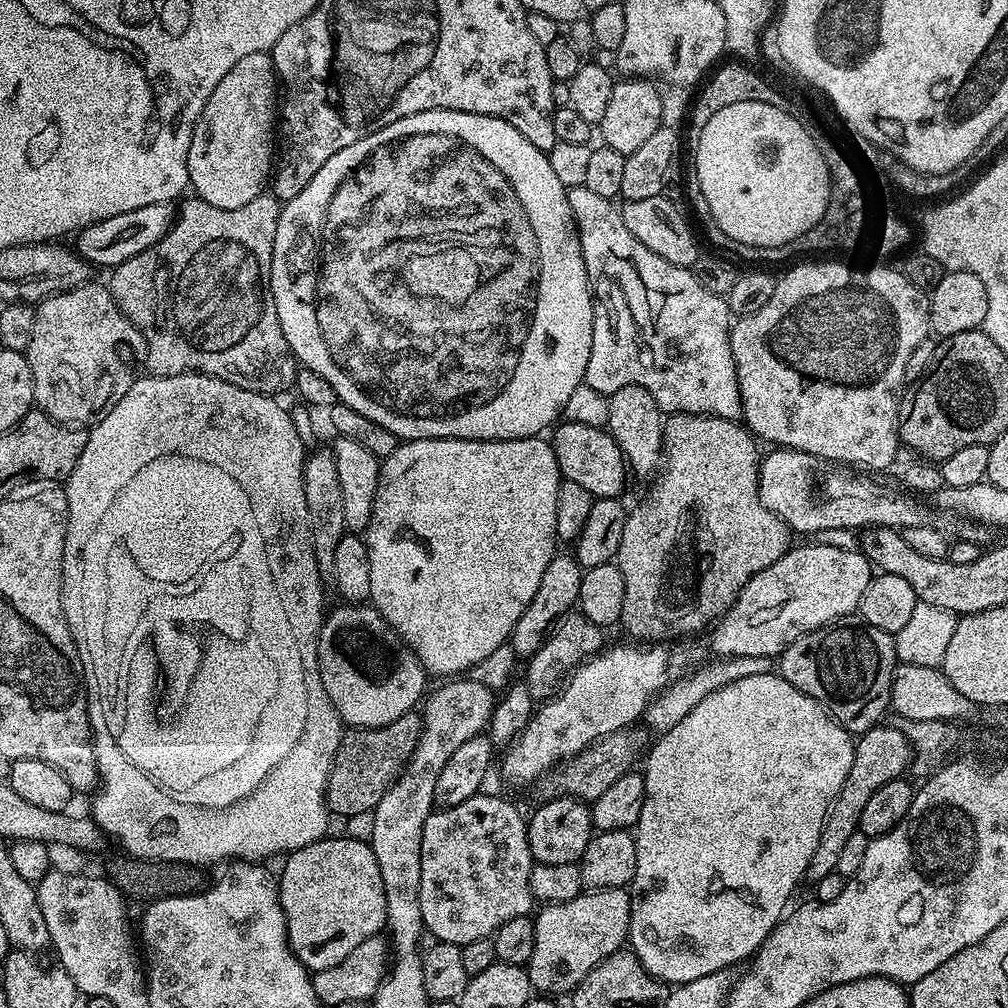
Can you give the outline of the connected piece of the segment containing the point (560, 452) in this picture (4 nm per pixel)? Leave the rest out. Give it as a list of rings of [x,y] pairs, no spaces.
[[[564,420],[551,429],[550,443],[563,479],[578,482],[578,486],[590,490],[594,498],[621,495],[620,491],[623,490],[628,476],[630,477],[630,469],[620,447],[603,427],[595,428],[582,422]]]

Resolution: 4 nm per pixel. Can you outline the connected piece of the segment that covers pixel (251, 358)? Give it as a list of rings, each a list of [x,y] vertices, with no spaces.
[[[261,194],[254,202],[246,202],[246,206],[238,206],[238,210],[222,210],[218,206],[210,206],[199,198],[185,199],[184,205],[178,208],[178,215],[173,219],[172,229],[162,237],[150,250],[142,250],[142,254],[134,254],[117,268],[111,269],[109,280],[106,280],[108,293],[114,298],[118,310],[126,314],[126,318],[142,334],[144,346],[142,355],[148,363],[147,371],[153,376],[180,376],[184,372],[198,372],[202,376],[213,376],[228,384],[238,386],[242,390],[262,392],[265,394],[280,394],[293,387],[296,382],[298,361],[293,356],[286,342],[286,334],[282,334],[282,326],[278,322],[278,310],[274,306],[274,294],[270,286],[270,270],[274,254],[274,234],[278,230],[278,218],[282,207],[281,201],[271,194]]]

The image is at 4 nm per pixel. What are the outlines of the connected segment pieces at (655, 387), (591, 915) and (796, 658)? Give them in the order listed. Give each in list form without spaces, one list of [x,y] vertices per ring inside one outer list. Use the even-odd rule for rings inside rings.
[[[581,186],[567,189],[567,194],[592,293],[592,341],[583,383],[605,398],[622,390],[622,386],[637,384],[642,390],[650,390],[650,398],[654,398],[661,413],[685,412],[739,421],[742,416],[740,391],[734,354],[728,341],[727,299],[702,290],[689,269],[666,262],[666,258],[658,258],[658,254],[642,246],[642,242],[626,230],[623,219],[617,213],[615,216],[608,212],[609,201],[594,194],[594,190]]]
[[[597,888],[581,892],[578,898],[570,898],[570,902],[543,905],[539,909],[541,912],[536,912],[534,916],[534,952],[530,954],[526,965],[533,989],[540,994],[571,994],[582,982],[582,978],[586,978],[586,974],[590,974],[590,970],[598,966],[598,962],[621,951],[628,938],[631,901],[628,888]]]
[[[837,622],[827,624],[813,632],[807,632],[798,638],[778,657],[778,675],[786,678],[790,686],[802,690],[814,702],[818,702],[828,711],[833,720],[837,720],[850,734],[863,734],[877,727],[889,711],[892,702],[892,675],[896,672],[896,641],[893,633],[883,632],[863,622]]]

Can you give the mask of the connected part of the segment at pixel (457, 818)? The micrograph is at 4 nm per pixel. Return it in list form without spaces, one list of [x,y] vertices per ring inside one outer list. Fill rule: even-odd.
[[[478,794],[453,808],[435,809],[423,824],[419,910],[425,931],[439,943],[464,947],[470,942],[489,939],[510,918],[529,915],[532,910],[529,878],[534,861],[529,848],[527,821],[510,801],[484,795]]]

